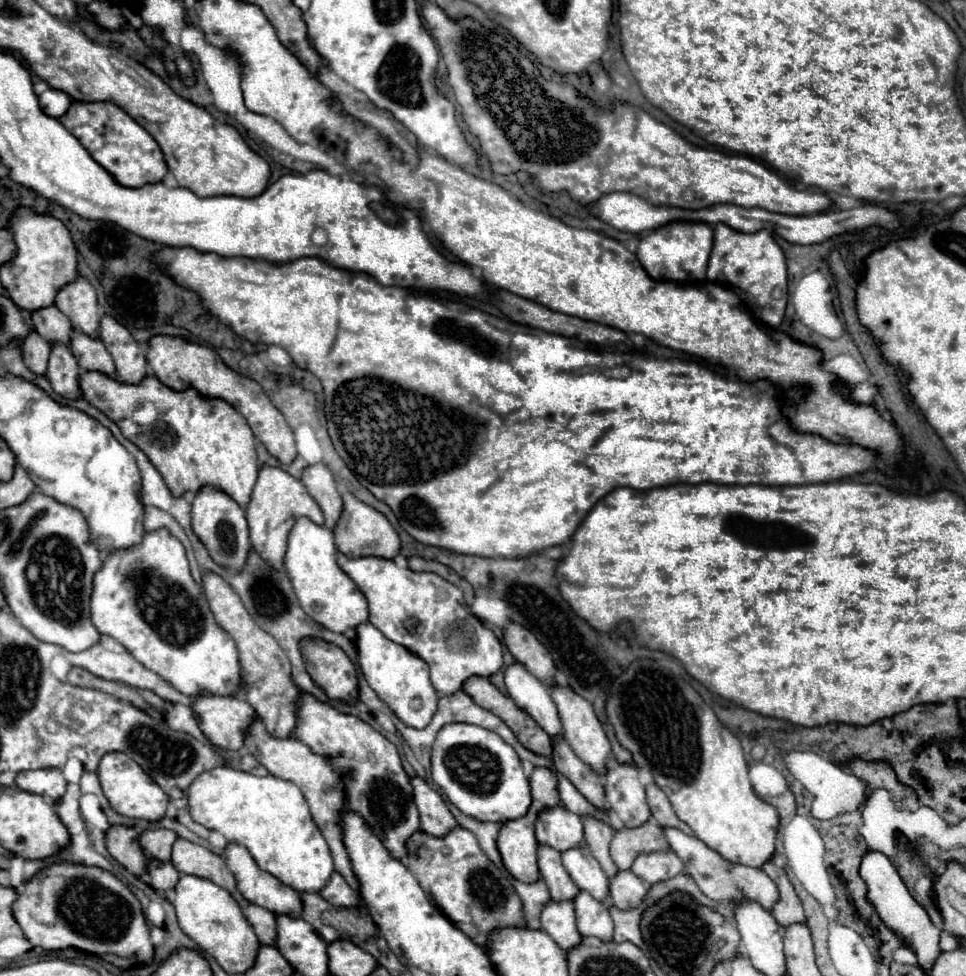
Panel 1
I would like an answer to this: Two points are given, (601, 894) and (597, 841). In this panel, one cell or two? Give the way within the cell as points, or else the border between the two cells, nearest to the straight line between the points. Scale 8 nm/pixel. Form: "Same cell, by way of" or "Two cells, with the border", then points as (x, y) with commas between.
Two cells, with the border (584, 843), (587, 843), (591, 854), (595, 856), (600, 867), (610, 879)

